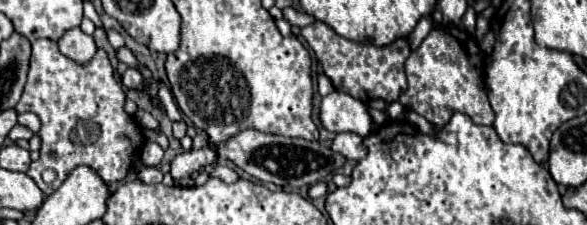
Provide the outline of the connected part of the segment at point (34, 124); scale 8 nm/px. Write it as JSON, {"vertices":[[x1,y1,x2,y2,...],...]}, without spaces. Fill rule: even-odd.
{"vertices":[[23,113,23,115,19,115,17,123,19,123,21,127,31,129,33,133,37,133,37,131,39,131,39,127,41,127,41,121,39,121,39,117,37,117,35,113]]}

